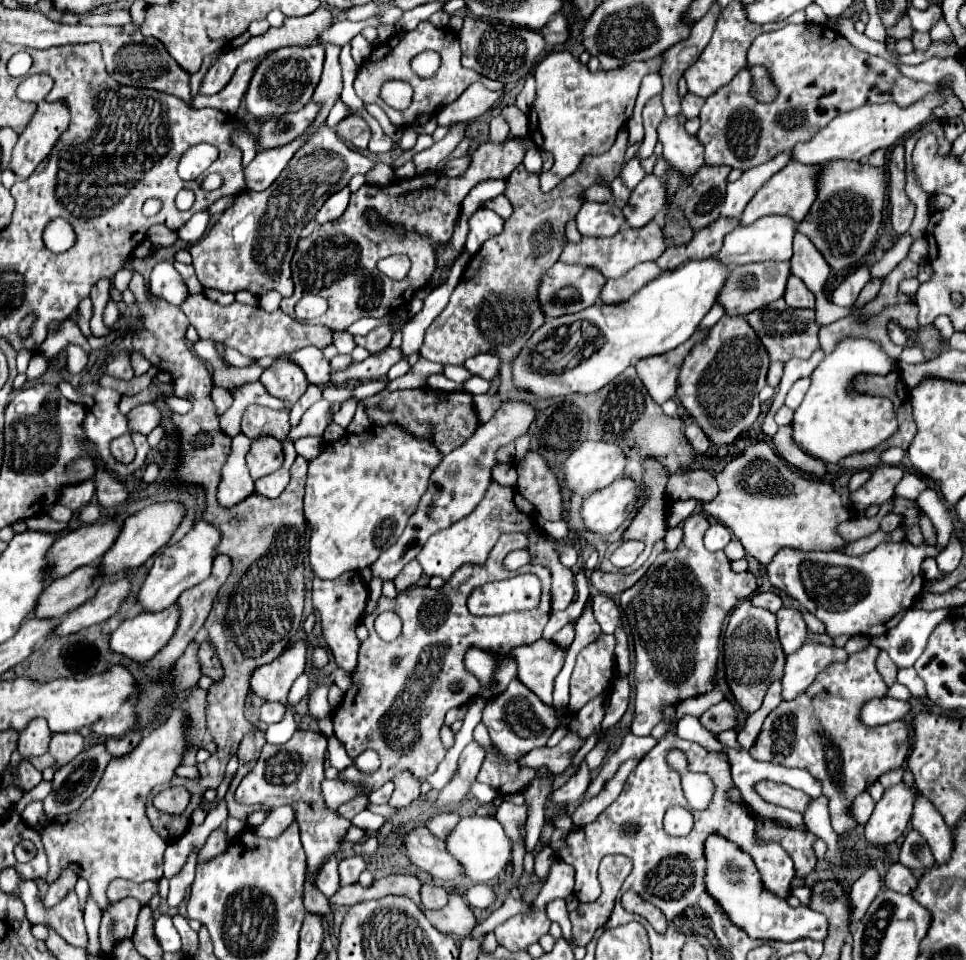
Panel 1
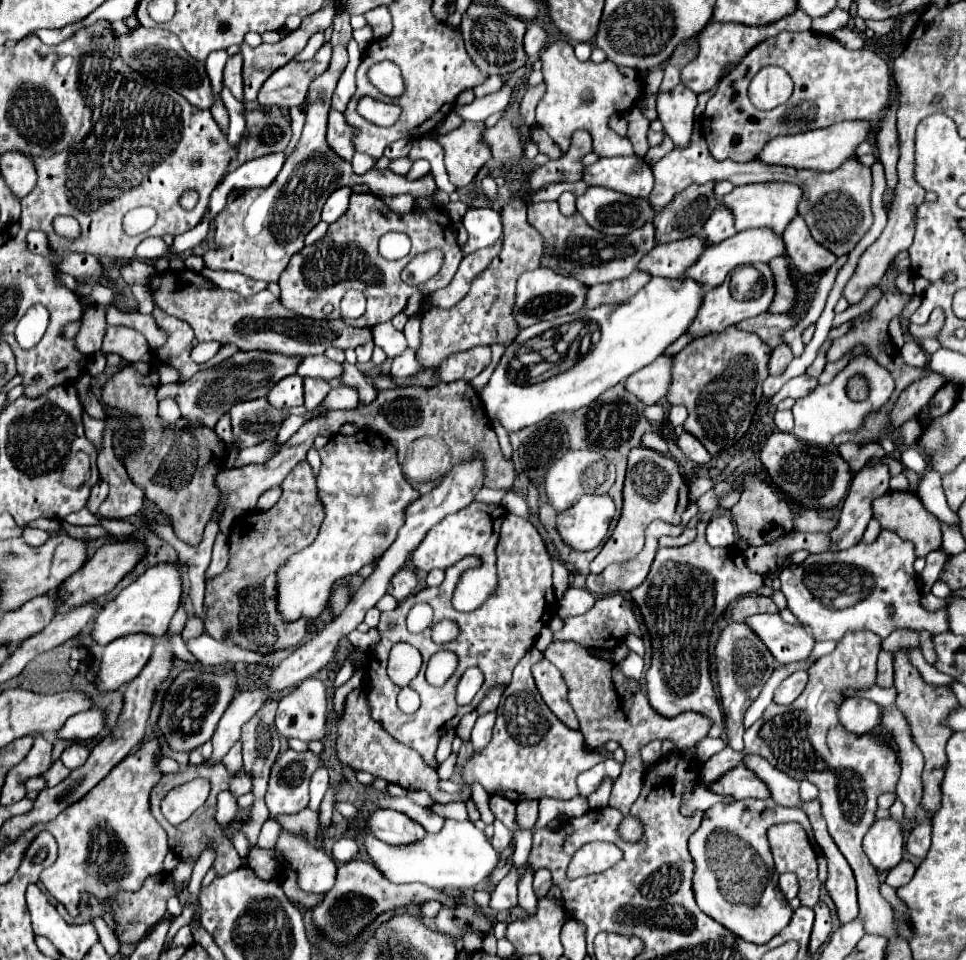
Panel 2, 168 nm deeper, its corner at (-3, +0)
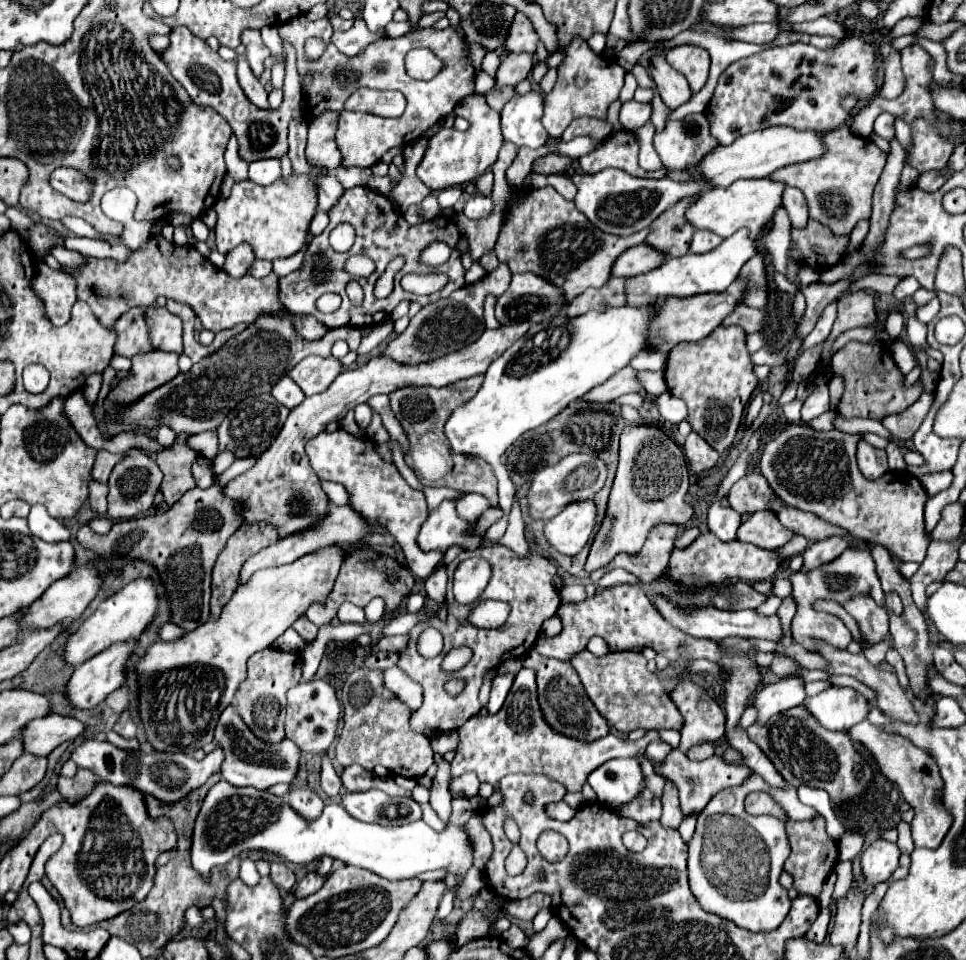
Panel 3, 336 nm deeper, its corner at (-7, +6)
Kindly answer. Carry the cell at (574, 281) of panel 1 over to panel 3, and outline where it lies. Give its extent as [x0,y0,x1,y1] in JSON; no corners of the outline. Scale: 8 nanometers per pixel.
[495,273,563,325]

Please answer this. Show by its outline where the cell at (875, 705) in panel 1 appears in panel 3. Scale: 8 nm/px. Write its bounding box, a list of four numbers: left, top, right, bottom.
[803,687,869,731]

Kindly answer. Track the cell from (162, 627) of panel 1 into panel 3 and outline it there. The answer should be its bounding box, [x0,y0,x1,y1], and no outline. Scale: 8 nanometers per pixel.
[65,643,135,709]

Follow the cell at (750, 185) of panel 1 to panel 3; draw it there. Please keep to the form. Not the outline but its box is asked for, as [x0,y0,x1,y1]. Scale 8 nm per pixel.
[691,231,723,253]

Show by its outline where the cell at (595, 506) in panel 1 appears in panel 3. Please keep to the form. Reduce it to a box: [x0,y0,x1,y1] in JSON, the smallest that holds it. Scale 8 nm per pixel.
[545,501,595,555]

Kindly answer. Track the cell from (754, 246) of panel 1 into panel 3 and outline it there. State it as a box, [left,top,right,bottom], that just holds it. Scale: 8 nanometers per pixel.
[625,229,757,307]

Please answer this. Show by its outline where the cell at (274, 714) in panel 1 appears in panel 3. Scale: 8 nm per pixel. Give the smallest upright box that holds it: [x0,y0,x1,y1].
[285,679,341,755]

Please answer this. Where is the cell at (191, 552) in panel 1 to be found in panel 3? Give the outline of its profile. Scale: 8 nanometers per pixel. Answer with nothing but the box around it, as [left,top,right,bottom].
[61,579,157,667]

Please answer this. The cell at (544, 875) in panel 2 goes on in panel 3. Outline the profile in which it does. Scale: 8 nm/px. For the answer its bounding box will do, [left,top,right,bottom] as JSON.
[503,893,551,921]

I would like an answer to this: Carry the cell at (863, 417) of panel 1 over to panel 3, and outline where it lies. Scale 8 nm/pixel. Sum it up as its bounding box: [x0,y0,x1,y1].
[801,385,829,423]

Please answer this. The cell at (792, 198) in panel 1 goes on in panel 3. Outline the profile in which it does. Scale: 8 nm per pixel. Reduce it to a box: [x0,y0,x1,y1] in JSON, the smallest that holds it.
[685,177,785,239]

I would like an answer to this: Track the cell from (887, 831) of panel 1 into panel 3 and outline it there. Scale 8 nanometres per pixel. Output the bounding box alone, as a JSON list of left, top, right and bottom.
[861,839,901,887]

